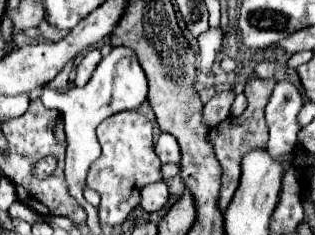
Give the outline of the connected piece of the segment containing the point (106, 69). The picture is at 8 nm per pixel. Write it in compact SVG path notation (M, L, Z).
M121 46L121 48L113 48L111 54L99 62L93 78L81 90L73 88L69 94L59 94L55 90L43 90L39 98L47 108L57 108L63 112L65 134L69 140L67 158L65 158L65 178L67 178L71 196L83 200L87 170L91 162L99 158L99 150L101 150L97 136L95 136L95 128L101 124L101 120L109 118L111 114L117 114L123 110L137 110L147 100L145 72L137 62L135 52L131 48Z

